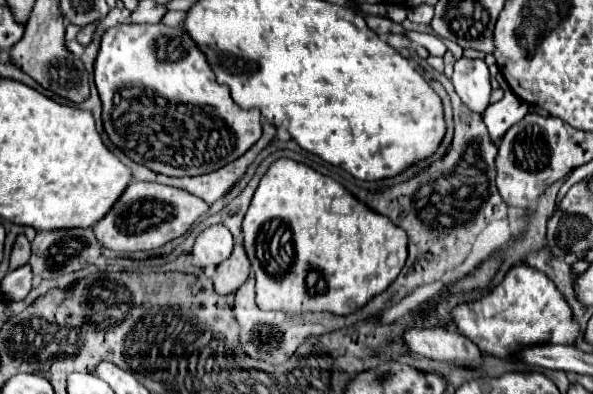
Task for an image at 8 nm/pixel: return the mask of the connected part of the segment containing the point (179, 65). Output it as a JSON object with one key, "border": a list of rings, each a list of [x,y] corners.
{"border":[[[117,25],[101,37],[95,59],[95,87],[103,103],[103,125],[111,143],[131,161],[171,177],[195,177],[211,173],[241,157],[261,137],[259,109],[241,109],[229,95],[227,85],[219,85],[193,39],[181,27],[167,25]]]}

